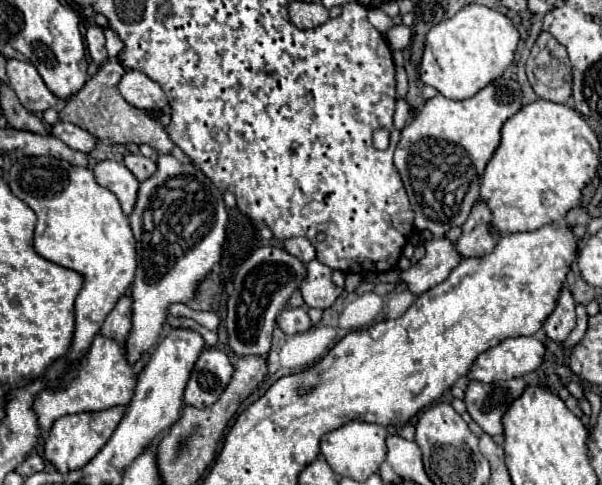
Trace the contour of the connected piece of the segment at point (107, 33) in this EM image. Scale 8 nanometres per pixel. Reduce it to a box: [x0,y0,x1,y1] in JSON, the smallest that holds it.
[100,27,122,59]

